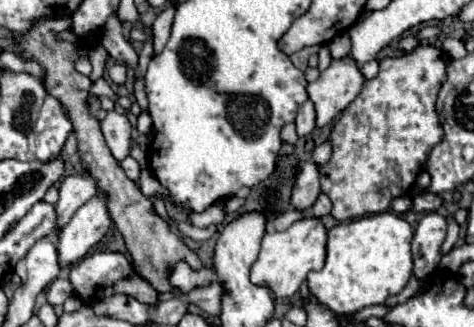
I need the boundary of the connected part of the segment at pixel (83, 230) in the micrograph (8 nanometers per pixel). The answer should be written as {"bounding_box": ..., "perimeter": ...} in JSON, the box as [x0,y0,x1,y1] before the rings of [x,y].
{"bounding_box":[57,190,113,268],"perimeter":[[[99,190],[89,202],[85,202],[61,230],[57,240],[57,254],[61,268],[79,262],[89,248],[93,248],[111,228],[113,220],[107,208],[107,194]]]}

